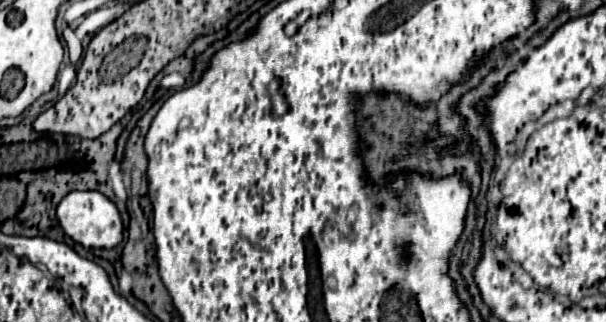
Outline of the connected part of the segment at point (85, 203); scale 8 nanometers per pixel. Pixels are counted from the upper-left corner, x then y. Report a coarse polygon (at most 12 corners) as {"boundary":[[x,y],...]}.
{"boundary":[[70,192],[62,230],[84,248],[114,248],[122,218],[100,192]]}

